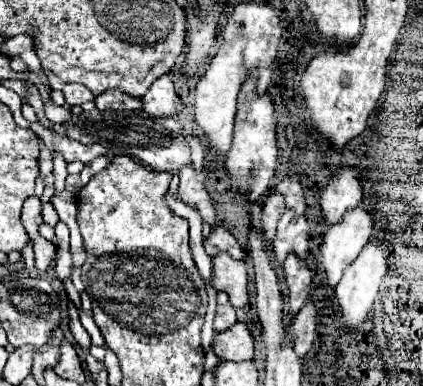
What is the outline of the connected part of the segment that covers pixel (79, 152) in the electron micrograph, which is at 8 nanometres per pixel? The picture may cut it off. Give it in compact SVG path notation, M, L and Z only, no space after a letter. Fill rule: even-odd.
M32 122L30 128L40 136L40 140L42 140L52 152L62 154L66 162L80 160L80 162L86 164L86 162L94 160L96 156L106 154L106 148L104 148L104 146L98 146L98 144L84 146L84 144L80 144L80 142L74 142L74 140L66 138L66 136L60 136L60 134L54 132L54 130L48 130L42 122Z

